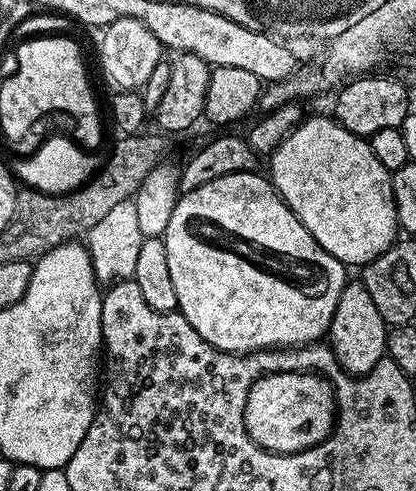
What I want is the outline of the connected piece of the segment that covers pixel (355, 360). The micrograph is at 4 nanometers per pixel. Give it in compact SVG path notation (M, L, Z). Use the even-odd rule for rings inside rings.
M360 280L347 281L340 300L336 300L336 312L328 331L328 345L334 349L338 365L348 374L361 376L372 372L381 358L386 357L386 321L380 316L368 288Z

